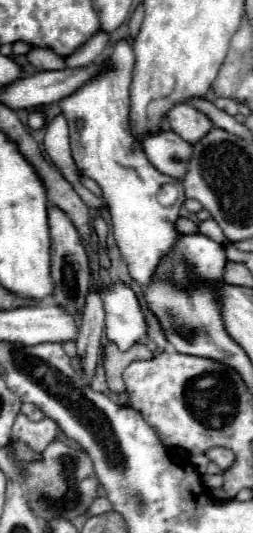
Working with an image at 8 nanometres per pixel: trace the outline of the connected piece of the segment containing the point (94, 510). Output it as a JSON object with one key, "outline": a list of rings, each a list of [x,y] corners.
{"outline":[[[94,499],[92,501],[92,505],[88,507],[88,511],[86,511],[86,515],[88,517],[94,517],[94,515],[102,515],[102,513],[106,513],[106,511],[110,511],[112,509],[112,505],[108,505],[108,499]]]}

